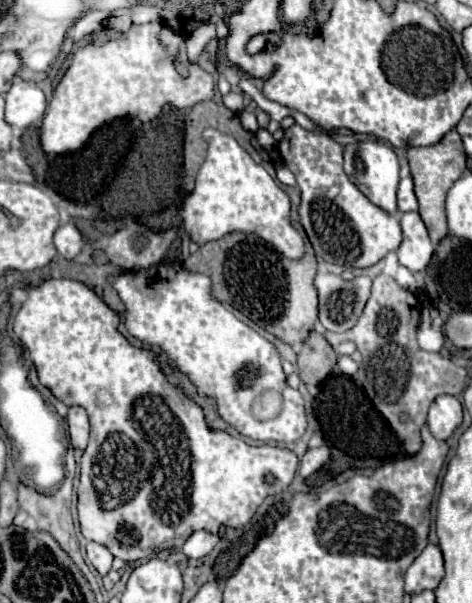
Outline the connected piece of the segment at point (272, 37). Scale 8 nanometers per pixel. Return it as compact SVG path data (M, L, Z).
M258 34L258 36L254 36L250 42L248 42L248 53L254 55L264 46L266 46L266 42L272 42L272 44L278 44L280 42L280 36L278 34Z

